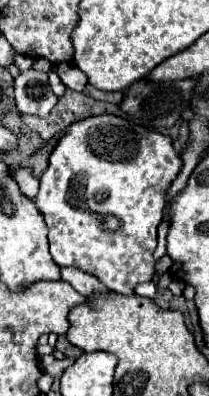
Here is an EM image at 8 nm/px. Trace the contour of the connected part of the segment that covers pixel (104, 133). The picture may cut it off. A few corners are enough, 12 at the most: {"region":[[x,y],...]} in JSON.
{"region":[[74,122],[40,176],[50,254],[118,294],[154,278],[172,138]]}

